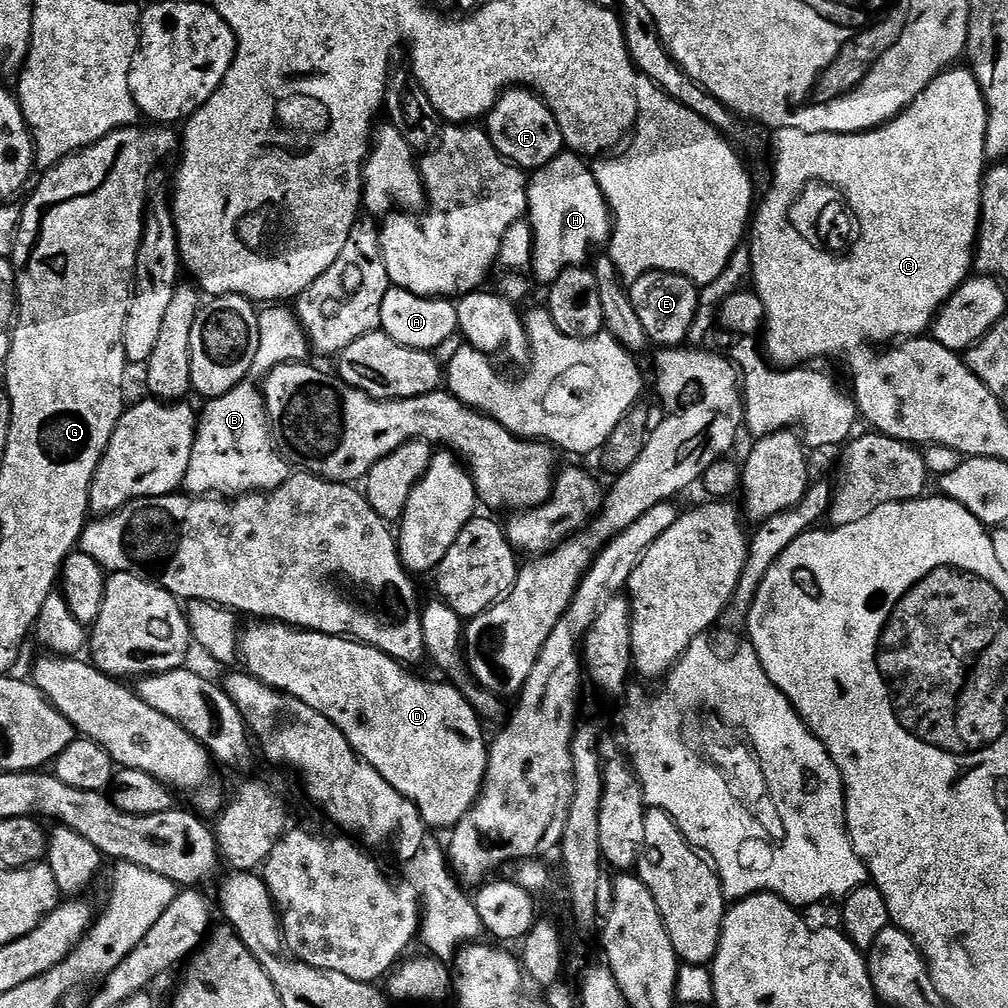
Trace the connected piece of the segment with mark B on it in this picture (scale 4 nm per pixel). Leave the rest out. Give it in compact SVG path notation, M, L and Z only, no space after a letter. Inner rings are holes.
M252 382L242 383L203 406L204 412L202 408L198 416L190 466L184 475L182 488L185 493L235 498L267 494L288 481L289 461L274 443L268 413L264 410L264 398L257 385L255 388Z

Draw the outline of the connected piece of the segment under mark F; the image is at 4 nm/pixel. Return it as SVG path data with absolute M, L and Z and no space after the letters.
M523 86L501 92L498 102L487 114L486 131L501 156L521 170L546 166L546 162L565 151L562 130L558 130L554 114L535 92Z

